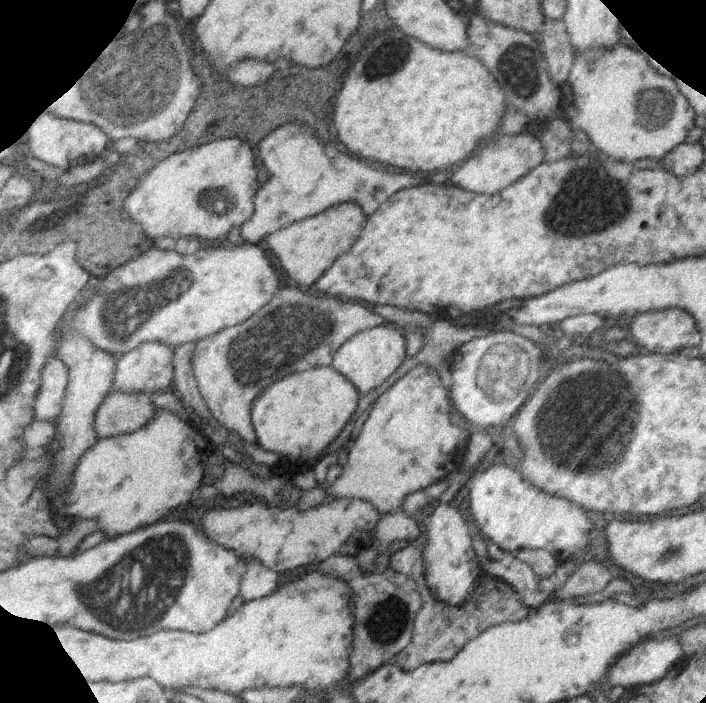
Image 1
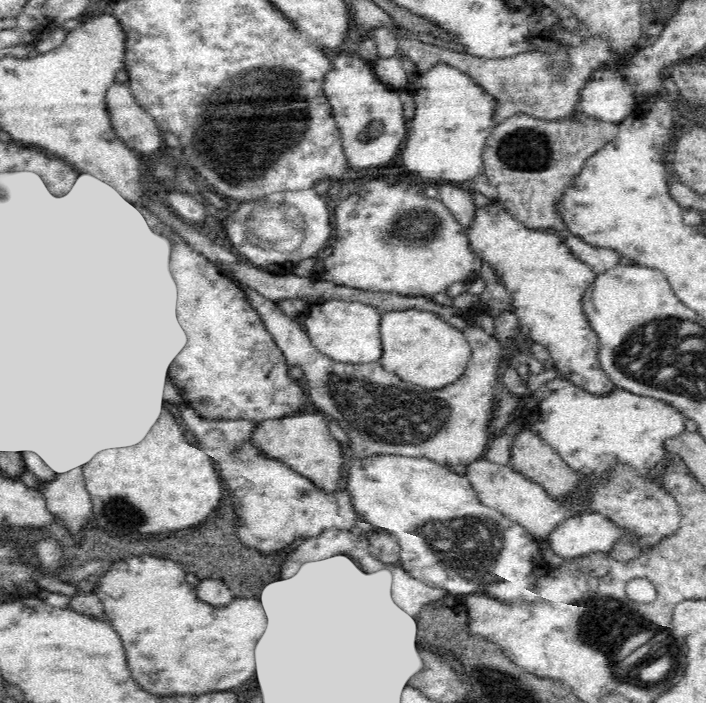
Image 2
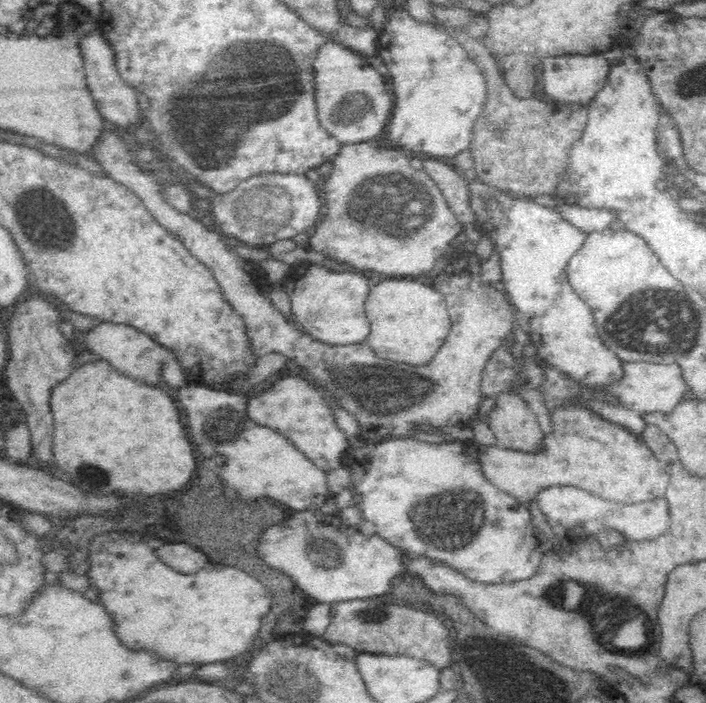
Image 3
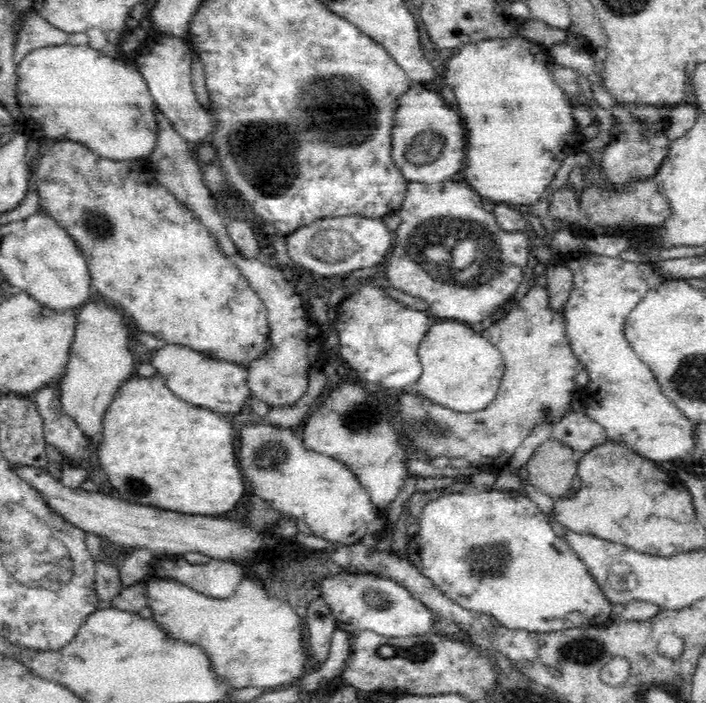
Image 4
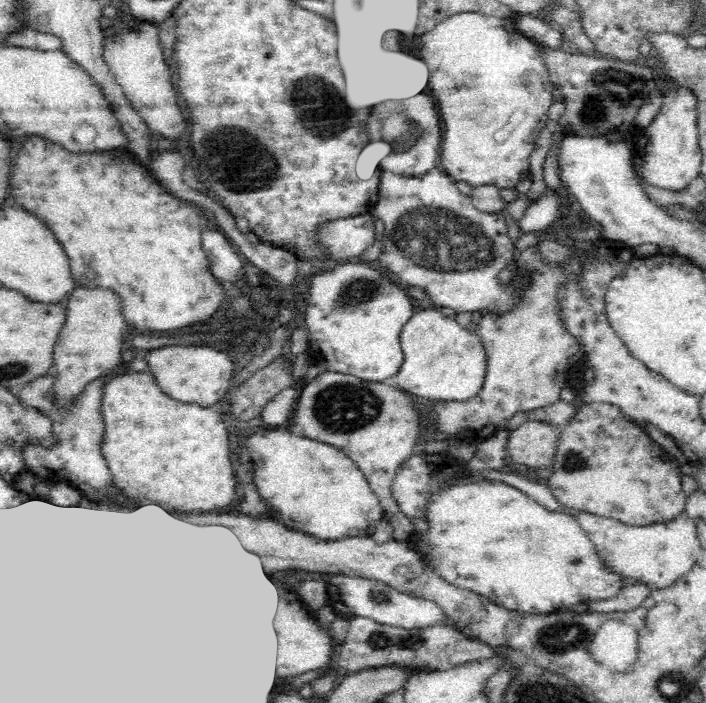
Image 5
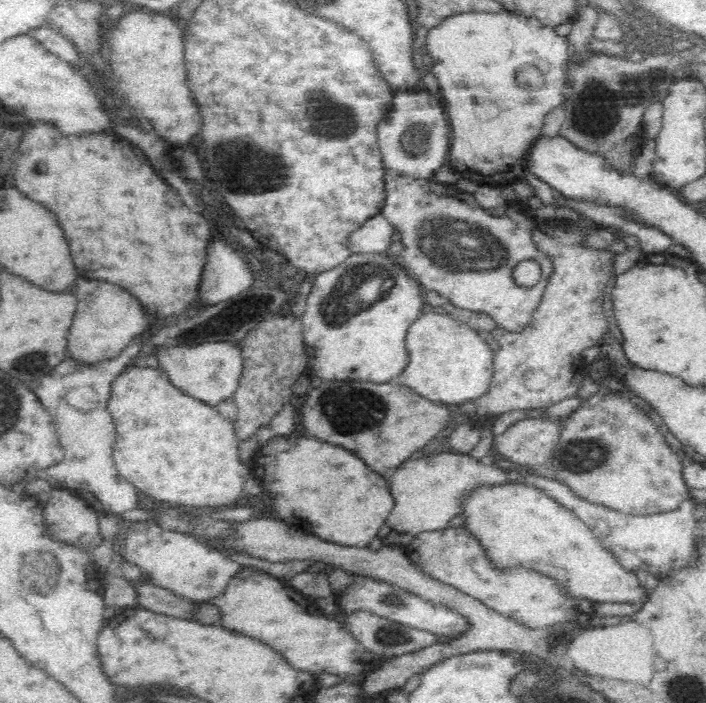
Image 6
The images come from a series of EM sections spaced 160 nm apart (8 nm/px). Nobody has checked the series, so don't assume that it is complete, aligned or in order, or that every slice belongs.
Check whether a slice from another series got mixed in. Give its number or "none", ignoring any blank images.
none

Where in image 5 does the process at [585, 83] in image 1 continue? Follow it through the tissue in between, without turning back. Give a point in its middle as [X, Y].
[18, 252]

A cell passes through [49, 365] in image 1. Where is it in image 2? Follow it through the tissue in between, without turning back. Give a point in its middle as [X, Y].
[588, 533]

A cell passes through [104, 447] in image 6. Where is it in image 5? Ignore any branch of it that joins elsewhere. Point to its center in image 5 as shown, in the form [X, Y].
[77, 460]

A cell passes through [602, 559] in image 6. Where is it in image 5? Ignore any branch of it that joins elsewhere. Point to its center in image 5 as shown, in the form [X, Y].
[484, 537]

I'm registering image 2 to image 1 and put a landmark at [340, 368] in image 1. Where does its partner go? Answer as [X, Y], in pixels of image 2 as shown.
[366, 348]

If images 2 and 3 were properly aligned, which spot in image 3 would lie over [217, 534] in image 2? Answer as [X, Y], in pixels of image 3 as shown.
[186, 508]

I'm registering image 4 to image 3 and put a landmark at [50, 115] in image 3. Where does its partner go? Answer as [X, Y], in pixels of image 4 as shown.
[116, 133]

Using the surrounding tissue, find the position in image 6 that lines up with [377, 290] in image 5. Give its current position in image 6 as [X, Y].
[377, 290]

